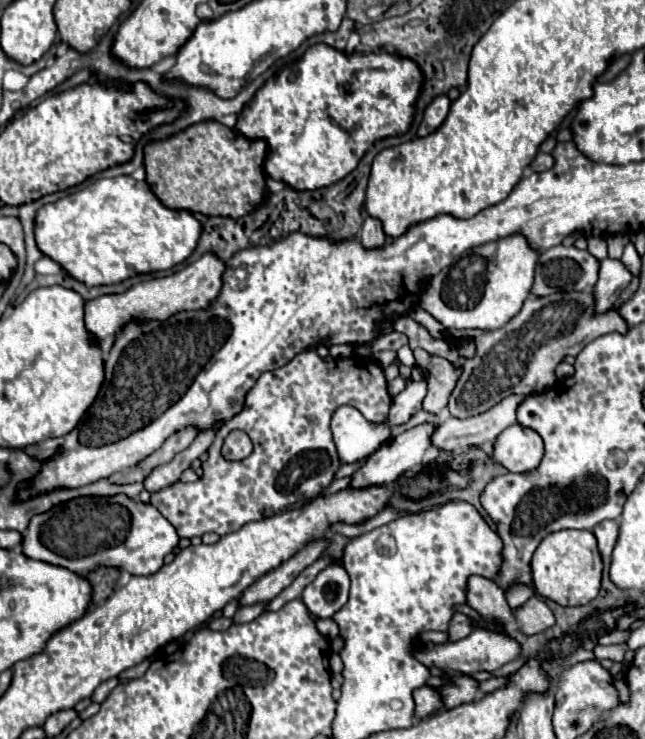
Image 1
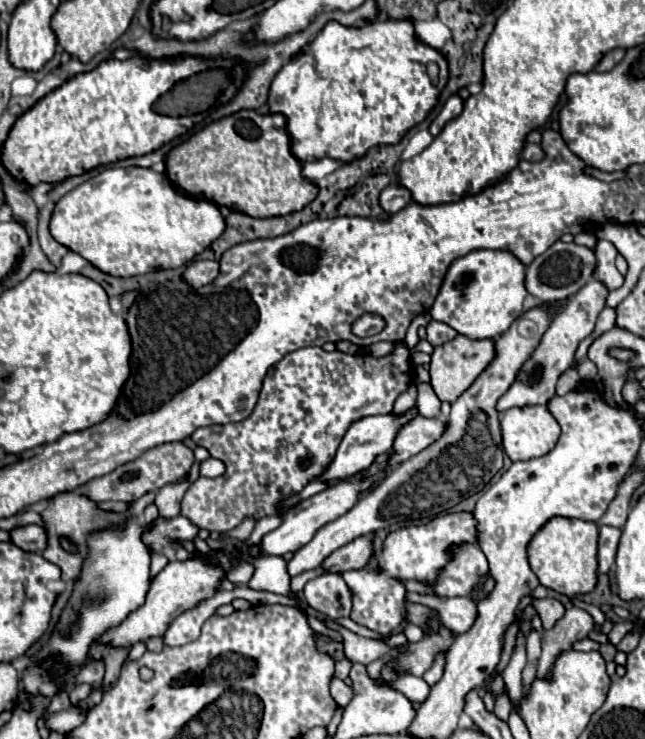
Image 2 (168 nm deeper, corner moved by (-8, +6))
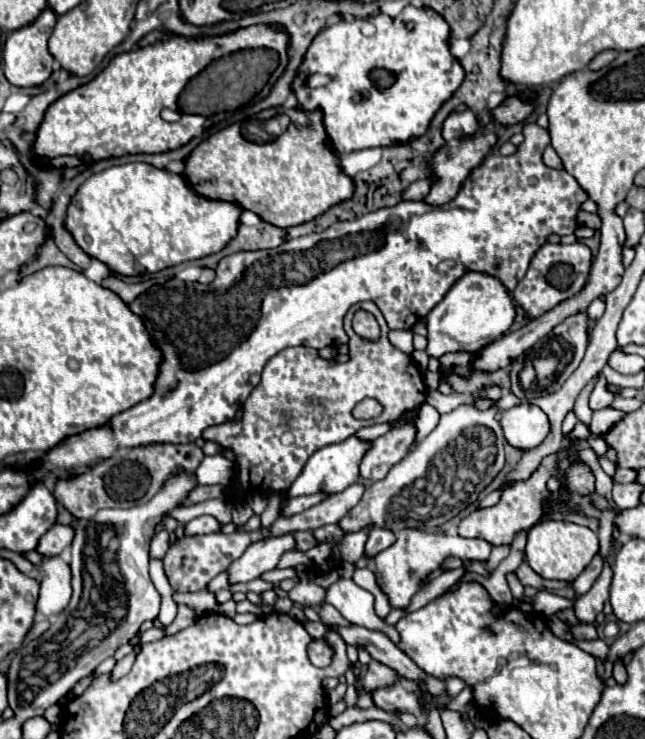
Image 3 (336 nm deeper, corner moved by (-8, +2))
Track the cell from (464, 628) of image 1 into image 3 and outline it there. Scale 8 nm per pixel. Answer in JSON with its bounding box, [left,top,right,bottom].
[362,662,400,692]

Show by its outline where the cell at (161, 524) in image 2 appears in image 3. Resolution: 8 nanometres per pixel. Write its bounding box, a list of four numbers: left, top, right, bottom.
[184,516,220,536]

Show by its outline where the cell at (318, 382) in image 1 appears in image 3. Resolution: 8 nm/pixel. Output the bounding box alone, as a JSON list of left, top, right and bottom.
[202,302,428,502]

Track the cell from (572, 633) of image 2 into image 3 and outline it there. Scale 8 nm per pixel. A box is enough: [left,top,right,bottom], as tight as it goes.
[574,564,612,624]

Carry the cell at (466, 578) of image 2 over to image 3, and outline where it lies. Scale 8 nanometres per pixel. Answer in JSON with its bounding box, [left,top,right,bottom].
[374,530,492,608]

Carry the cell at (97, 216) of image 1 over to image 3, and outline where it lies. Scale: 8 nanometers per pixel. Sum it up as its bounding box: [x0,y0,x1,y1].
[64,162,240,276]

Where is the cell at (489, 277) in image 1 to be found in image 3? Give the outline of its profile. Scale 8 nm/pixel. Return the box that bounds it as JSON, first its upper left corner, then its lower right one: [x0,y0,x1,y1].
[426,272,516,358]

